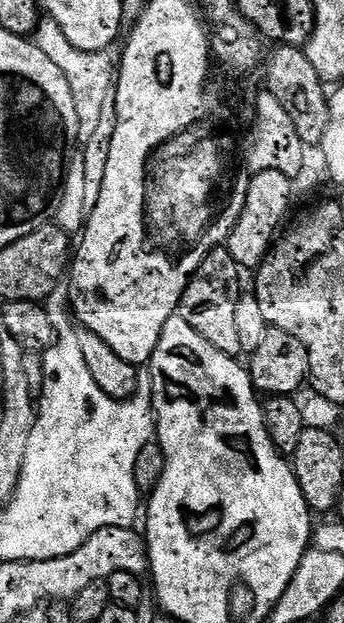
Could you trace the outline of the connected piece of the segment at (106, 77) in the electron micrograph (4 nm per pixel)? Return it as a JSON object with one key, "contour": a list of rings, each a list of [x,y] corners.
{"contour":[[[42,16],[38,19],[37,30],[34,35],[37,47],[47,55],[56,66],[60,67],[68,86],[72,93],[72,100],[76,107],[77,116],[77,138],[78,144],[88,143],[100,123],[101,107],[104,106],[106,97],[110,96],[114,90],[116,80],[116,64],[105,52],[88,52],[76,50],[64,35],[60,26],[50,16]]]}

